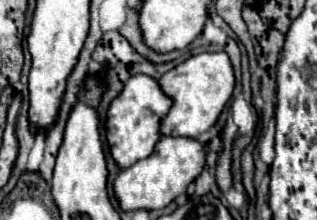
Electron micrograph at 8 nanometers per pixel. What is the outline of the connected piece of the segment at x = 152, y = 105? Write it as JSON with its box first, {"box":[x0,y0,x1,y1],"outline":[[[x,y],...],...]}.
{"box":[105,75,171,169],"outline":[[[133,75],[121,89],[121,93],[111,101],[105,121],[105,137],[111,151],[111,157],[119,169],[127,169],[133,163],[149,157],[161,139],[159,123],[167,115],[171,99],[163,95],[159,83],[149,75]]]}

